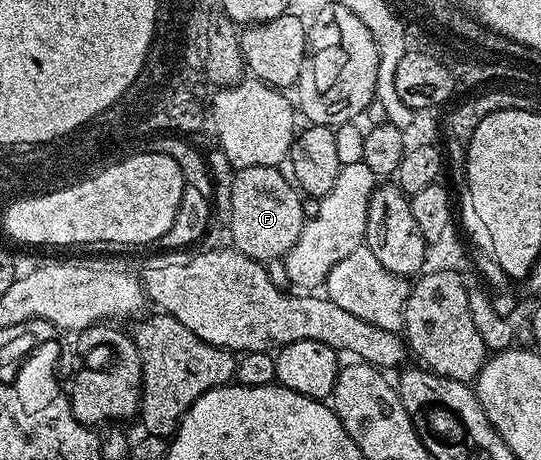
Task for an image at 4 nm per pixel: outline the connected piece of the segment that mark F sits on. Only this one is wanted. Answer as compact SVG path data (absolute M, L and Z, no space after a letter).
M252 166L235 171L232 182L232 218L228 231L233 247L248 258L267 262L285 257L303 228L302 200L297 187L282 177L277 167Z

